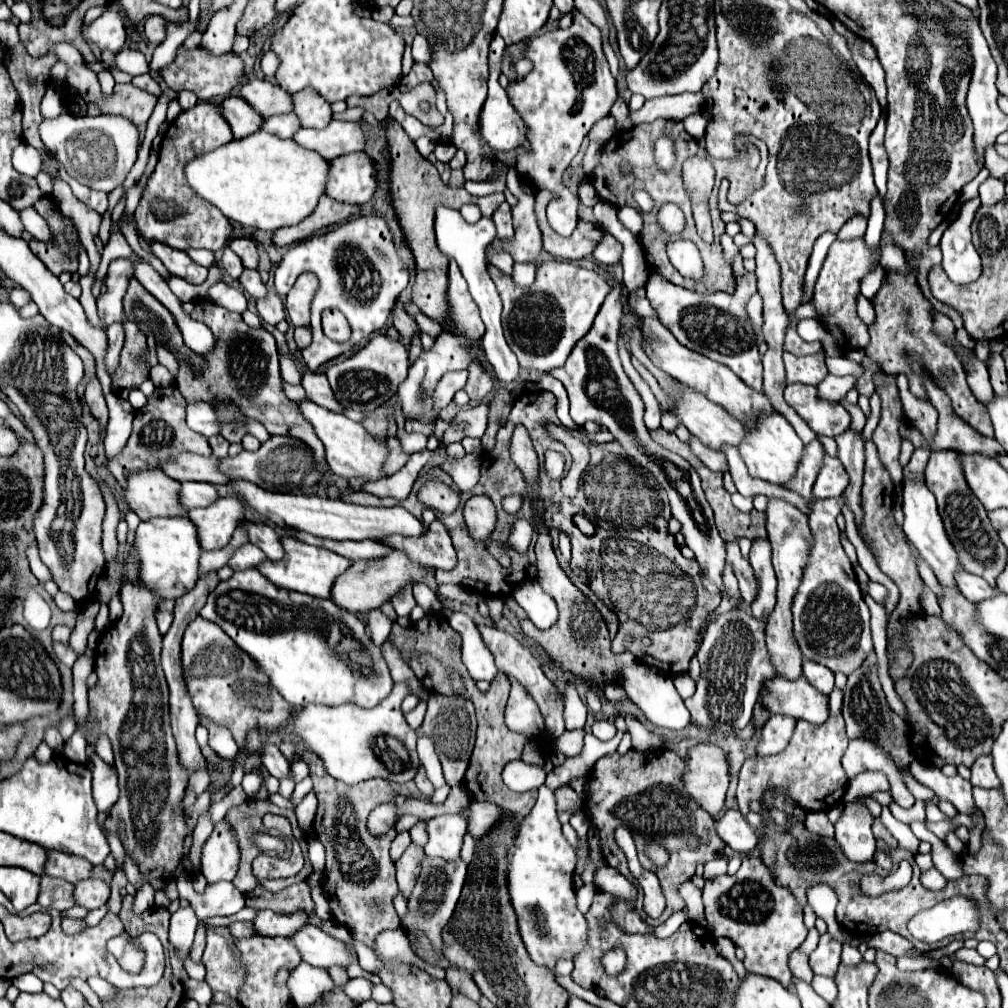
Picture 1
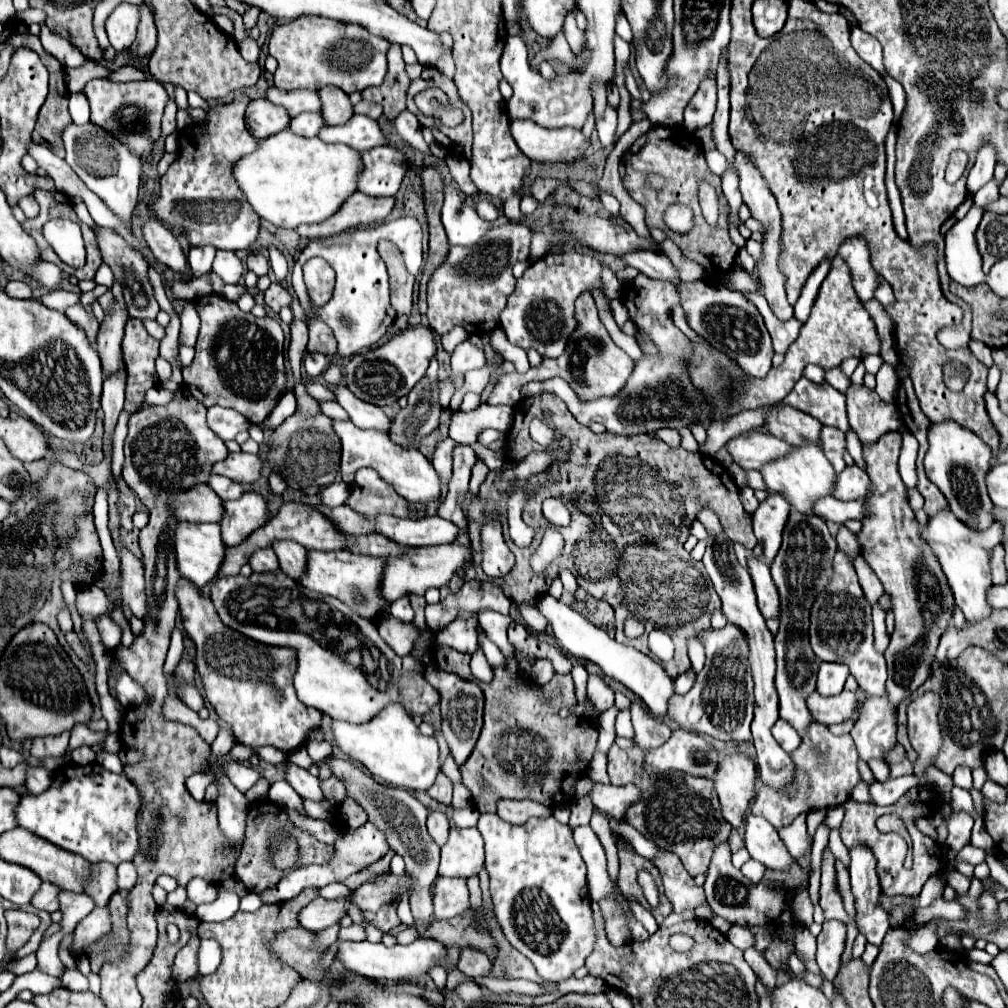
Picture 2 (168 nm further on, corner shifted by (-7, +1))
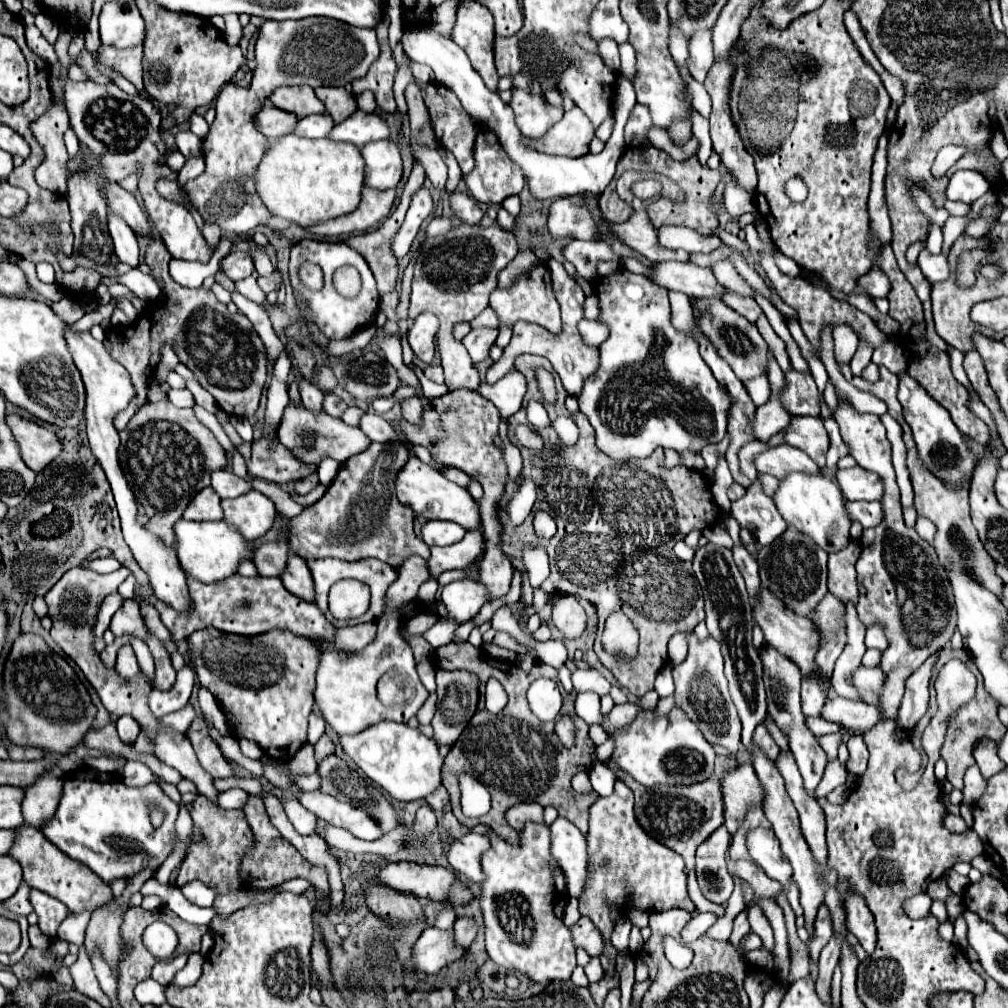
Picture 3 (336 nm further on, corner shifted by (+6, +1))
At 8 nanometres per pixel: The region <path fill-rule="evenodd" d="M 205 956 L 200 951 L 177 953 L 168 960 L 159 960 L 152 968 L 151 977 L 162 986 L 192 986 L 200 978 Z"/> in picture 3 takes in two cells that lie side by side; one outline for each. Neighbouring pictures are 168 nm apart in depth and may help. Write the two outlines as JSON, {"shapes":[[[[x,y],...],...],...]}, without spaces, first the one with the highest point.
{"shapes":[[[[200,951],[189,953],[188,961],[186,962],[183,970],[176,973],[174,981],[171,982],[171,986],[186,987],[195,984],[202,974],[204,960],[205,956],[202,956]]],[[[177,953],[168,960],[159,960],[152,968],[151,977],[155,982],[162,984],[162,986],[169,987],[171,982],[174,981],[176,973],[183,970],[186,962],[188,961],[189,953]]]]}

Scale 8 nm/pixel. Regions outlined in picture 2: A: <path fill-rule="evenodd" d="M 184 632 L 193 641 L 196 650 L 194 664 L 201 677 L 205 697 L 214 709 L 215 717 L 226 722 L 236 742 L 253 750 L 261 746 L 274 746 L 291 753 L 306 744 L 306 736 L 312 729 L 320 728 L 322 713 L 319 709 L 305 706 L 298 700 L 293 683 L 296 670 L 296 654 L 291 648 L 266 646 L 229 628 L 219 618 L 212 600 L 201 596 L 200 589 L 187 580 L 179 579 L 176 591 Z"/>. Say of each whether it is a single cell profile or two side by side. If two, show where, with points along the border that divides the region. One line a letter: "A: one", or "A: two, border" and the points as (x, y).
A: one

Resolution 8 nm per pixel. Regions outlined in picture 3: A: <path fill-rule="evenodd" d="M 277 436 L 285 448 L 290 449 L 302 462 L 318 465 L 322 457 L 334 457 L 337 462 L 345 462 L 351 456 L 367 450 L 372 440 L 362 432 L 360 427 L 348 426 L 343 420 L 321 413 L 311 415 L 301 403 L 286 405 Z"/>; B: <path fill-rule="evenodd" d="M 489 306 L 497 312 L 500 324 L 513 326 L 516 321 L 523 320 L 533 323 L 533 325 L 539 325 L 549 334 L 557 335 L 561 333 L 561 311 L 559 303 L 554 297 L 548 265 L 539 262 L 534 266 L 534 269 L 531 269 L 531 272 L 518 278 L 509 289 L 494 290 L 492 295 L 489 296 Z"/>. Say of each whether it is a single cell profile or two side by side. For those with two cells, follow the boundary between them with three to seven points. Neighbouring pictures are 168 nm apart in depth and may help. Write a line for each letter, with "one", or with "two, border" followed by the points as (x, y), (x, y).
A: one
B: one

